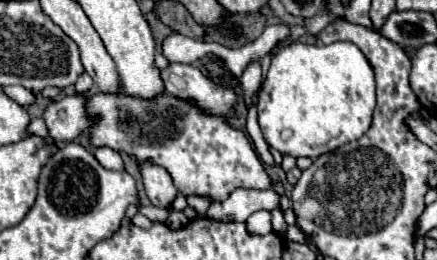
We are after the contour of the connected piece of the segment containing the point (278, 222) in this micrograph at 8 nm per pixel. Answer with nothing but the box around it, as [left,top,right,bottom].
[271,208,288,234]

